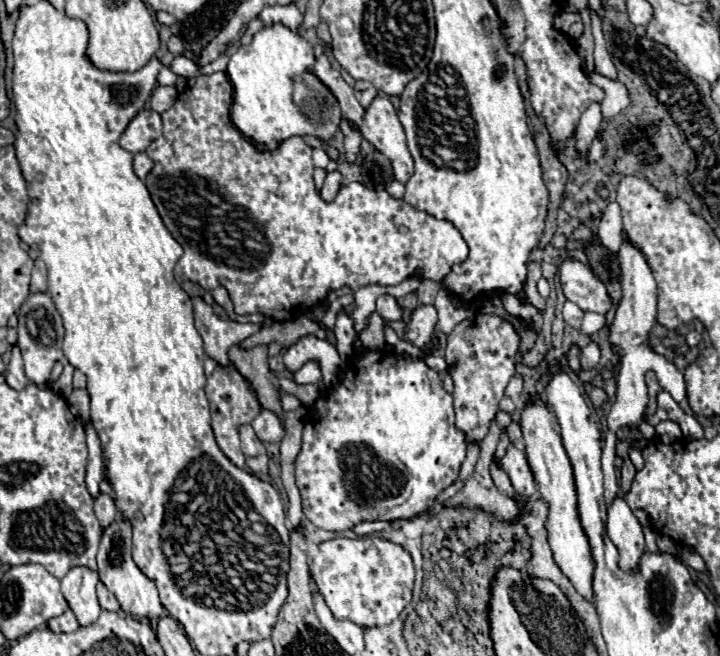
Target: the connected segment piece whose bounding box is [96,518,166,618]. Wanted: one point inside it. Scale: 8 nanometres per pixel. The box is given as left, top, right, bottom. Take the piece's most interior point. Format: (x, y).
(137, 593)

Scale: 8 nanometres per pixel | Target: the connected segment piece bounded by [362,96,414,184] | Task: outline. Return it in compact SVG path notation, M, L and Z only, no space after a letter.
M378 96L368 108L362 124L362 136L382 152L394 168L398 182L406 182L414 172L414 160L406 146L404 128L398 120L396 108L386 96Z

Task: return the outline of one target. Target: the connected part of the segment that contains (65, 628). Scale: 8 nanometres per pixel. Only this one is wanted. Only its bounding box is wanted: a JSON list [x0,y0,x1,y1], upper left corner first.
[48,610,80,632]

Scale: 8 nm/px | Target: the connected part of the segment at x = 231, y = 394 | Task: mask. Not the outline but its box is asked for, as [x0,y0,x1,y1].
[206,366,262,468]

